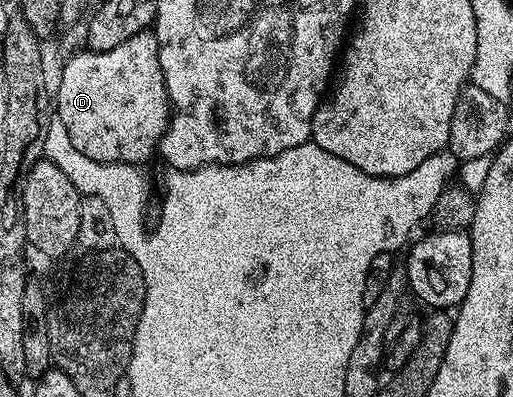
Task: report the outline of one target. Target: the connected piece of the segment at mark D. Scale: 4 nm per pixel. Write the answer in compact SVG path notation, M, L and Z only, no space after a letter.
M152 30L140 31L135 37L123 41L123 45L115 45L115 49L106 51L95 51L84 49L78 55L73 55L65 63L65 68L61 71L61 80L55 83L55 115L62 119L64 125L67 125L67 131L71 133L74 142L78 143L80 152L91 157L100 163L135 163L145 165L149 159L149 154L158 150L163 133L169 127L169 116L171 114L171 104L165 78L161 72L161 66L157 60L157 36Z

